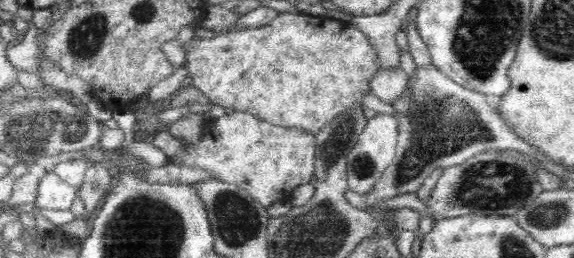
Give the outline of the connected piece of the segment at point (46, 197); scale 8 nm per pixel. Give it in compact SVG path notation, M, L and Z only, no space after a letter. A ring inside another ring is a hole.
M48 171L39 180L36 200L30 204L20 205L20 212L32 212L36 208L71 210L78 190L79 187L64 182L54 171Z

